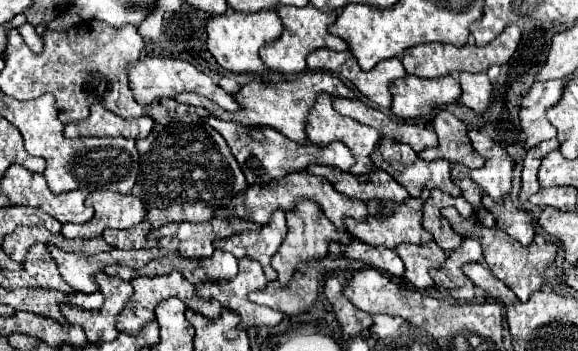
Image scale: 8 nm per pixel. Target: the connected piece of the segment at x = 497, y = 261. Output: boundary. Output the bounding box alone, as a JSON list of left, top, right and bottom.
[442,208,558,302]

